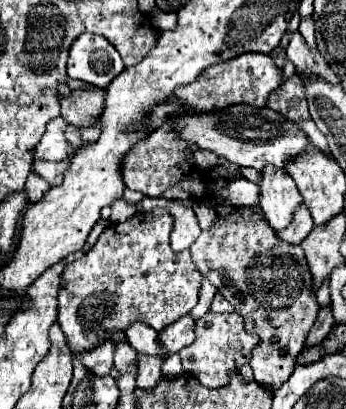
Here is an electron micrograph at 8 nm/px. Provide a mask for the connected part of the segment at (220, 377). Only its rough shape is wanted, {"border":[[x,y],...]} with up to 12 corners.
{"border":[[207,312],[179,352],[221,388],[249,362],[259,338],[237,312]]}

